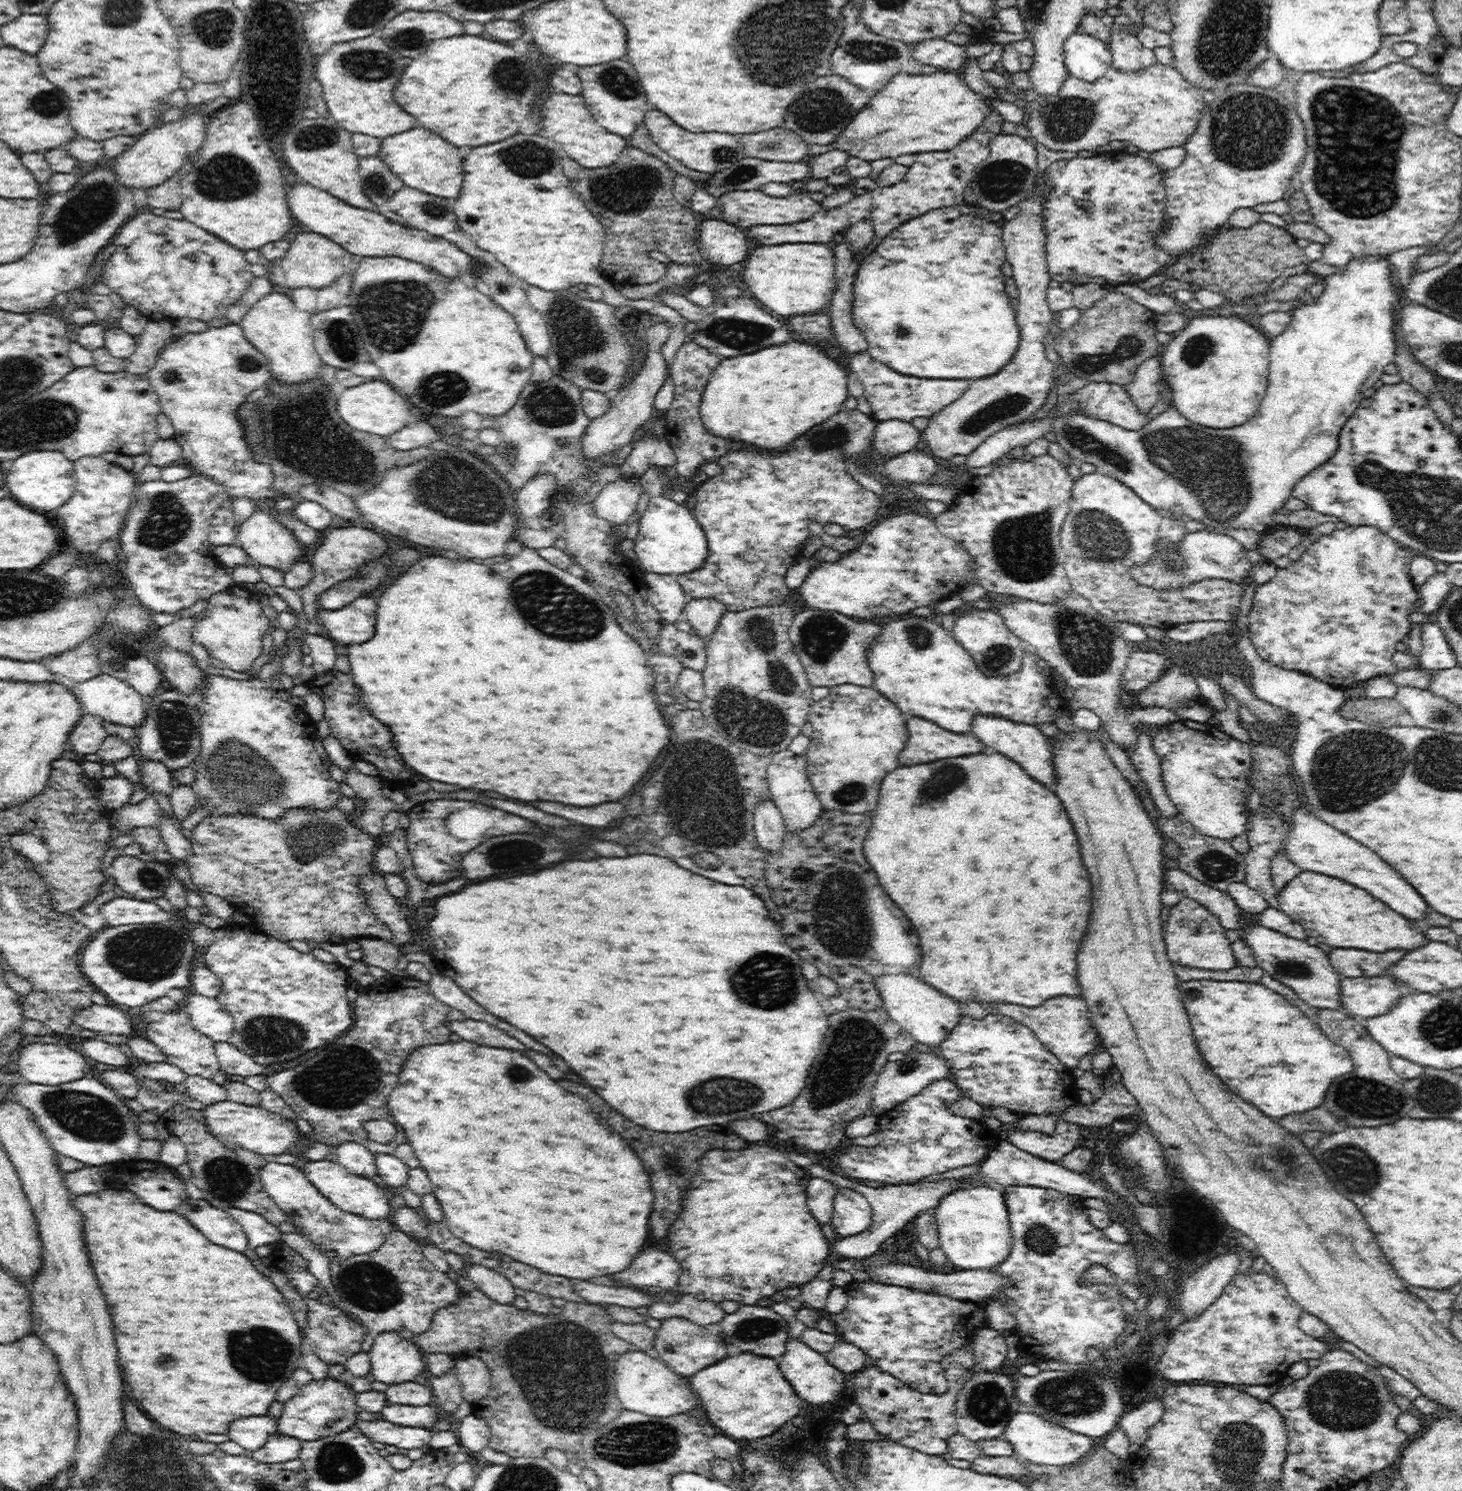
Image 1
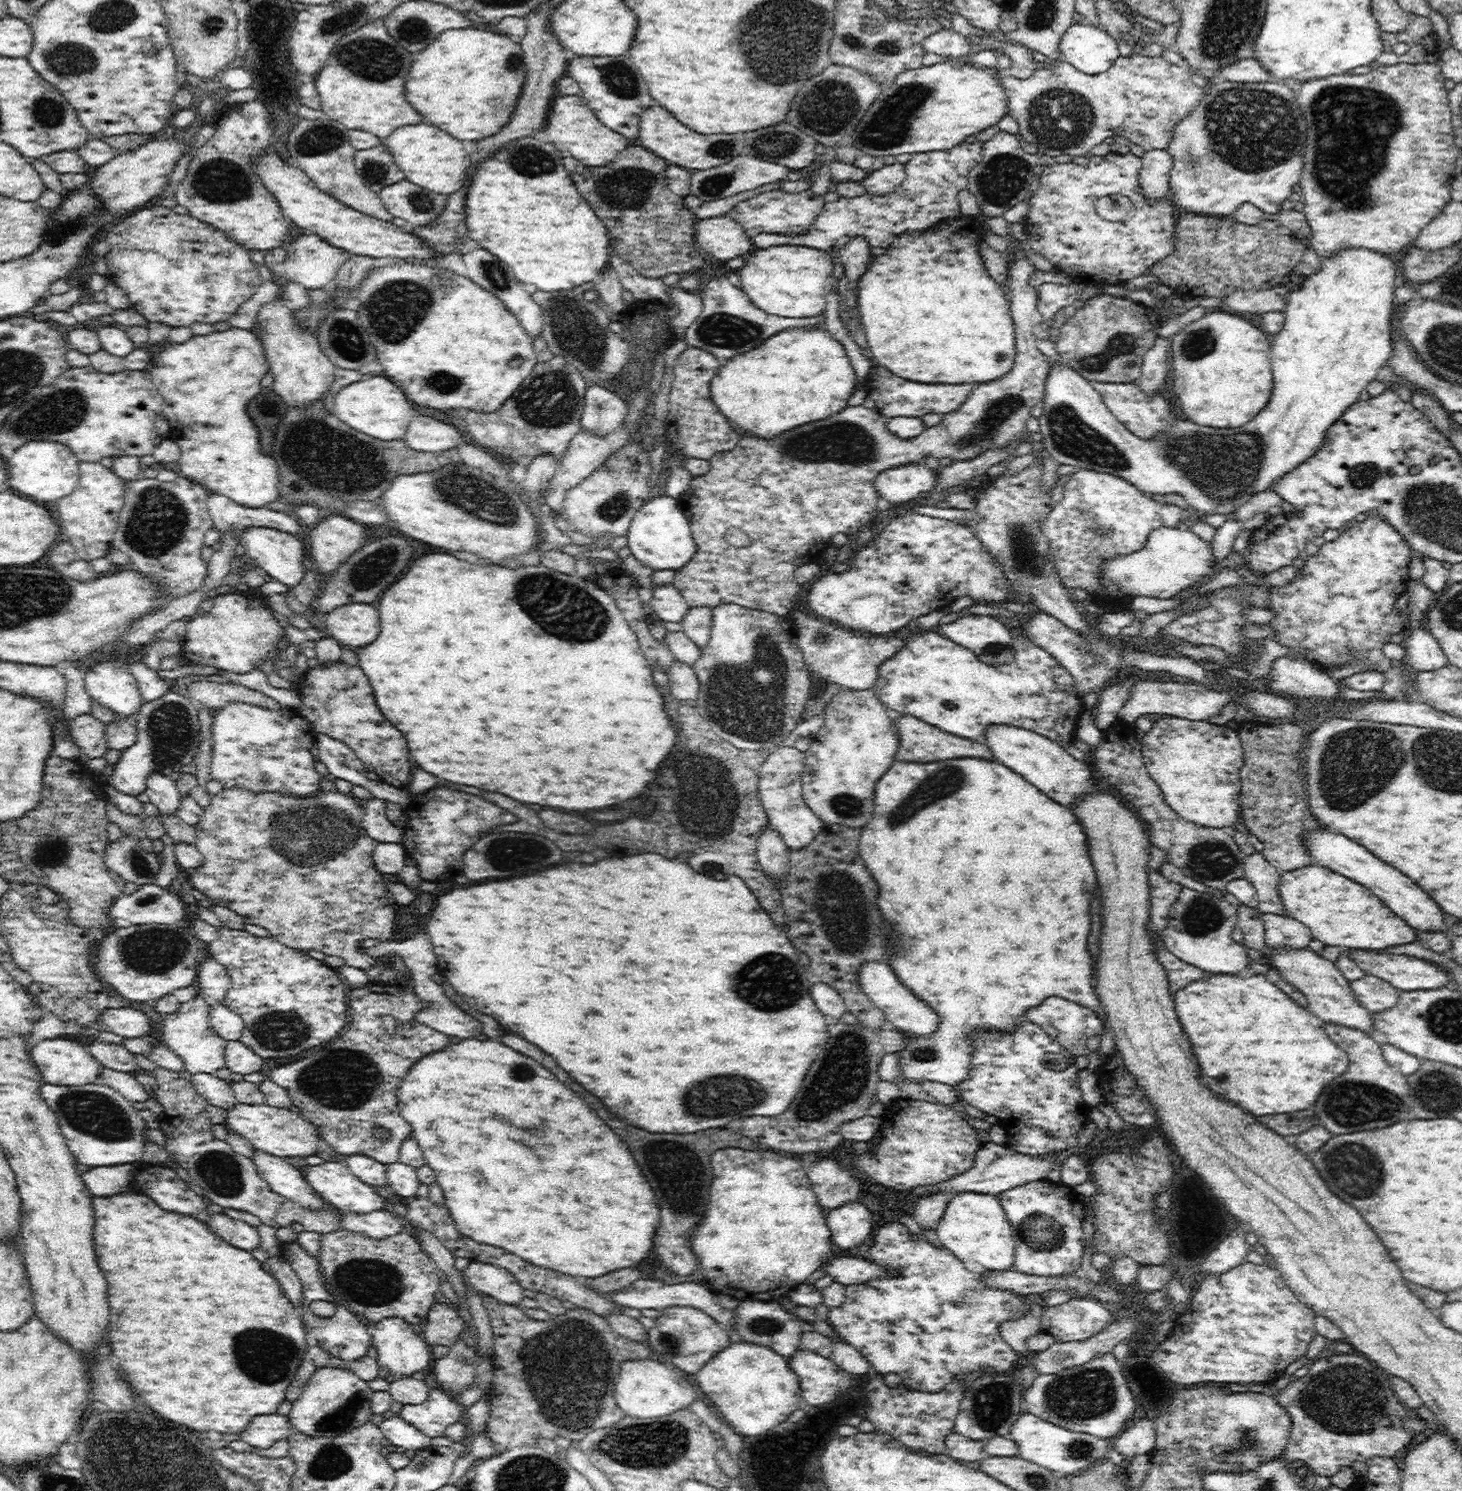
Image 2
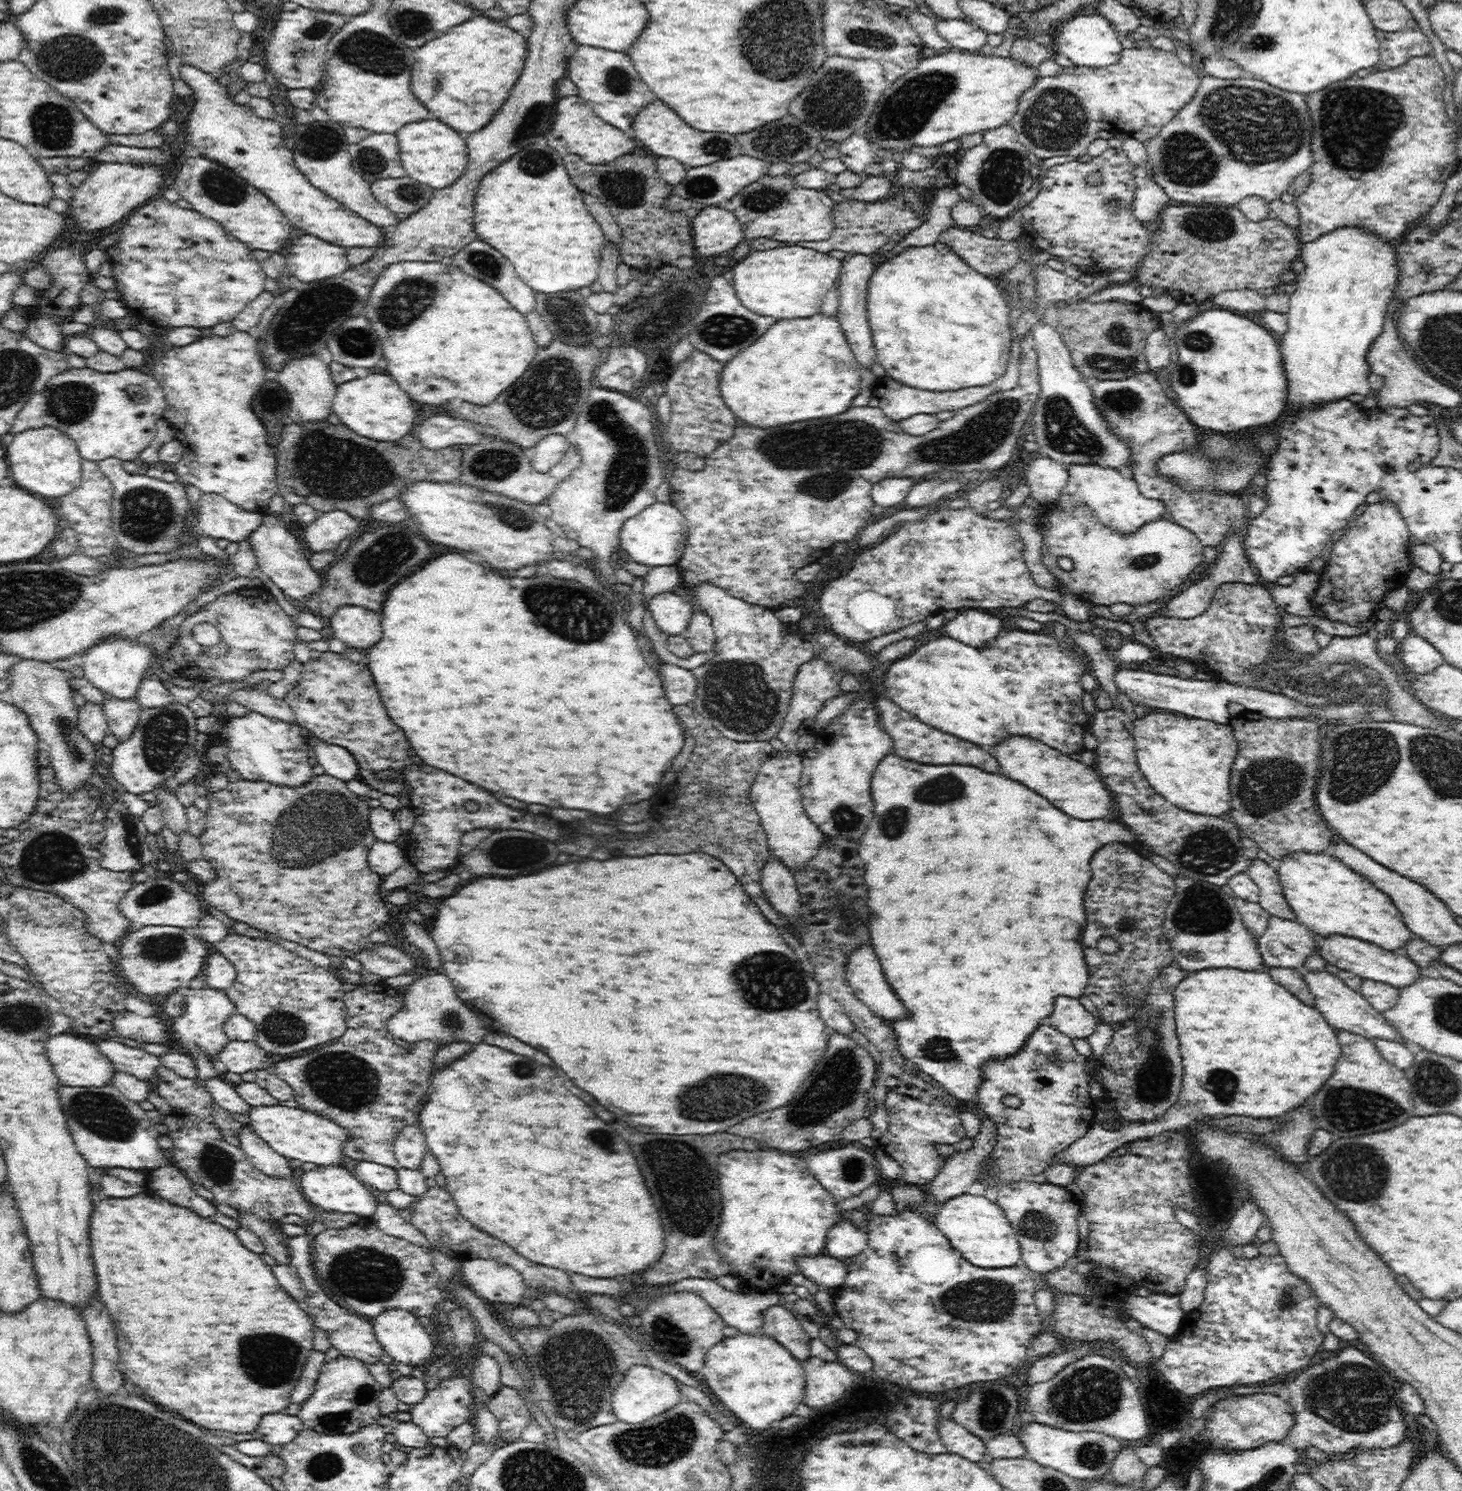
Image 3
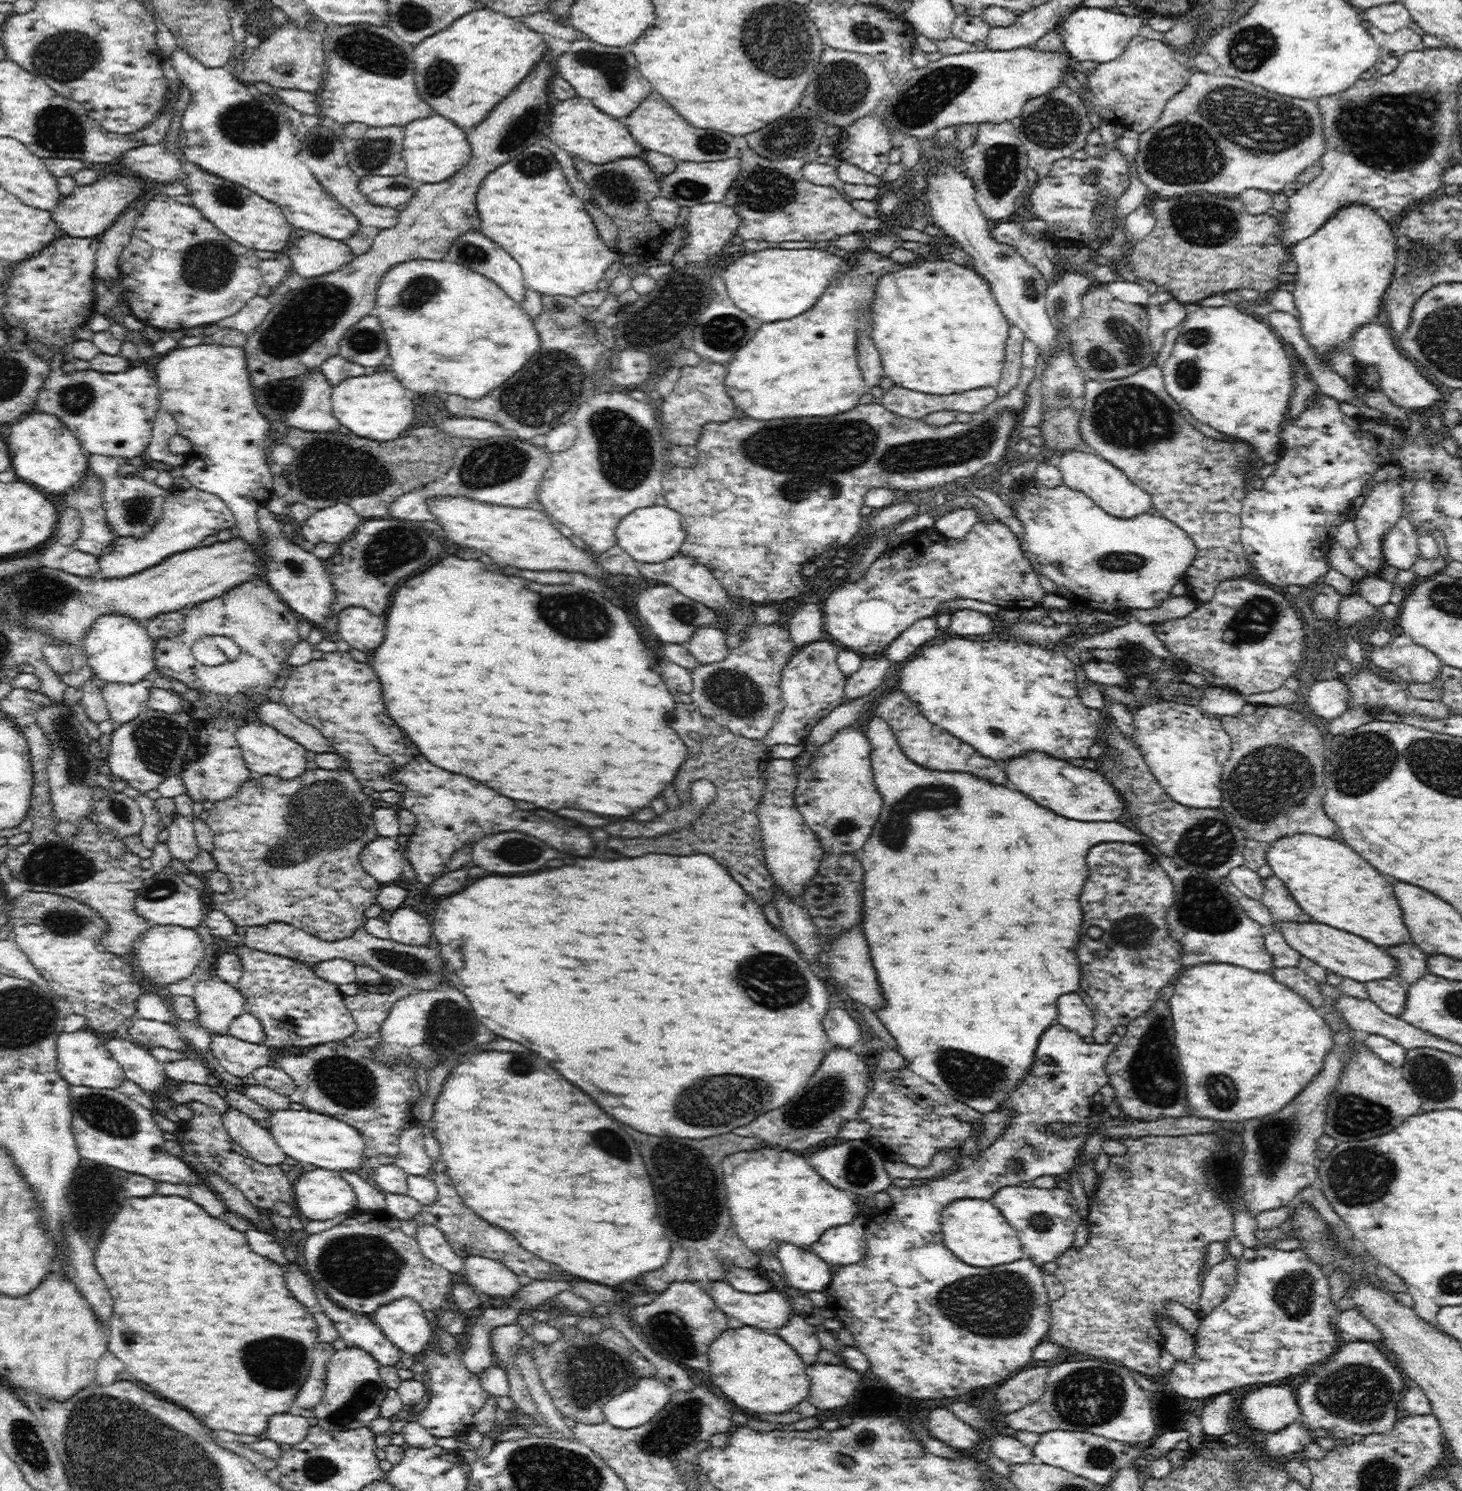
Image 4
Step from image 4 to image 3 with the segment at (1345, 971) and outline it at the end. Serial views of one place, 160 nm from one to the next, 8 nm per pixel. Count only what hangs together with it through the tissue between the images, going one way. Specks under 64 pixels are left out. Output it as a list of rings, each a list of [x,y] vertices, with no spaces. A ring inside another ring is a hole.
[[[1314,936],[1316,939],[1316,949],[1322,957],[1339,969],[1346,970],[1354,975],[1358,975],[1363,979],[1372,979],[1373,981],[1390,983],[1398,989],[1404,986],[1410,986],[1412,982],[1416,982],[1420,978],[1420,969],[1418,965],[1412,961],[1408,955],[1394,954],[1394,952],[1384,952],[1384,948],[1370,944],[1370,942],[1362,942],[1358,938],[1350,938],[1350,936]]]

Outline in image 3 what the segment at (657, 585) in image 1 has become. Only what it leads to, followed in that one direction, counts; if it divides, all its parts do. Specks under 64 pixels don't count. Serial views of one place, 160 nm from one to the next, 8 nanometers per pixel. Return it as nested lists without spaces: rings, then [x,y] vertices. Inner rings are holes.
[[[680,590],[658,594],[643,602],[643,606],[650,610],[656,626],[669,636],[680,635],[687,629],[694,614],[691,601]]]

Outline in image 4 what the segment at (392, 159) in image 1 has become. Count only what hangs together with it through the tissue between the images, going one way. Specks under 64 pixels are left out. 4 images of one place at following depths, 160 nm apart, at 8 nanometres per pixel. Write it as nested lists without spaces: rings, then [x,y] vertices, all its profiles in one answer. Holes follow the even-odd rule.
[[[440,114],[418,118],[405,126],[402,154],[406,165],[406,176],[430,184],[450,178],[472,156],[470,144],[462,128]]]

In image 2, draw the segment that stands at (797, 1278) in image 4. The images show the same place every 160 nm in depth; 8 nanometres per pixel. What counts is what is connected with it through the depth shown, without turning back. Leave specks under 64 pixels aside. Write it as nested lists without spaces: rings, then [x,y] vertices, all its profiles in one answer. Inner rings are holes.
[[[841,1257],[836,1258],[830,1264],[824,1264],[823,1268],[827,1275],[832,1276],[833,1280],[848,1286],[850,1284],[862,1284],[880,1276],[888,1276],[882,1266],[876,1262],[869,1262],[862,1257]]]

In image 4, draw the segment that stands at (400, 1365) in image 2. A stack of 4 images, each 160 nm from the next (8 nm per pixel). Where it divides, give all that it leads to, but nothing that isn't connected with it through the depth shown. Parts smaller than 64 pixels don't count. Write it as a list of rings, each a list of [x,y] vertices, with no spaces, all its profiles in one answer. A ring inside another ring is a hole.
[[[396,1298],[375,1310],[374,1320],[388,1341],[407,1356],[424,1352],[432,1330],[424,1309],[411,1298]]]

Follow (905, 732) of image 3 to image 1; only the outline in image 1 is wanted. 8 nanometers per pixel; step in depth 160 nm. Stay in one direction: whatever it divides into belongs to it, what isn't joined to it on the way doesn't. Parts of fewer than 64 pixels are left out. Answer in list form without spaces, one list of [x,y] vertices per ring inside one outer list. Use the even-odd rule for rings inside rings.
[[[926,718],[908,720],[908,744],[900,754],[902,766],[934,762],[950,756],[966,756],[982,752],[984,744],[968,734],[952,734]]]

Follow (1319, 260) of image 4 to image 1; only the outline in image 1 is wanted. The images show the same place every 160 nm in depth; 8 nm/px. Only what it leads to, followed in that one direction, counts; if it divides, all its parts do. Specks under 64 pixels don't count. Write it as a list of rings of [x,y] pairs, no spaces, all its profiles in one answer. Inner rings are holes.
[[[1387,257],[1353,259],[1343,268],[1343,274],[1326,276],[1325,289],[1318,299],[1304,298],[1302,306],[1291,312],[1288,326],[1270,344],[1268,390],[1258,416],[1250,420],[1248,446],[1244,446],[1248,430],[1244,432],[1240,426],[1214,430],[1192,424],[1173,404],[1140,430],[1126,430],[1087,416],[1081,410],[1054,415],[1052,431],[1056,436],[1055,442],[1074,462],[1094,464],[1098,472],[1123,482],[1156,509],[1170,510],[1184,519],[1203,522],[1210,530],[1247,528],[1260,536],[1274,530],[1278,525],[1274,516],[1282,512],[1282,506],[1292,497],[1296,482],[1336,454],[1338,434],[1360,406],[1364,390],[1374,387],[1380,376],[1385,374],[1384,368],[1395,362],[1397,346],[1392,331],[1392,307],[1400,294],[1392,288],[1390,267]]]

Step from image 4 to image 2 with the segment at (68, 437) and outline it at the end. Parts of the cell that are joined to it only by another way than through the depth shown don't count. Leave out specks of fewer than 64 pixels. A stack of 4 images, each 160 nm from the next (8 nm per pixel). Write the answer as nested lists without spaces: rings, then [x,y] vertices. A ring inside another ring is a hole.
[[[28,440],[20,446],[8,460],[10,464],[8,486],[18,492],[34,498],[36,502],[54,502],[59,498],[68,497],[76,490],[79,483],[78,457],[69,446],[52,440]]]

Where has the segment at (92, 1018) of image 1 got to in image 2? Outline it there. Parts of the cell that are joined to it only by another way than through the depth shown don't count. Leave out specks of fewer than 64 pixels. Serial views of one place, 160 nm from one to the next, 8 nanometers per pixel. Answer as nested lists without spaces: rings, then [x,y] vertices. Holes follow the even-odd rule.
[[[108,1007],[95,1027],[98,1031],[107,1030],[123,1038],[148,1039],[151,1023],[150,1018],[143,1011],[130,1007],[117,1009]]]

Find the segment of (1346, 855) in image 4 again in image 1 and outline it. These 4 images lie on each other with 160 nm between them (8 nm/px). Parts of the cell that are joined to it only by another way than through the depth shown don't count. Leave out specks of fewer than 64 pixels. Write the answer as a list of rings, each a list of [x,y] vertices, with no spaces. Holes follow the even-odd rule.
[[[1309,870],[1301,871],[1279,891],[1279,909],[1300,923],[1308,937],[1313,936],[1335,949],[1360,948],[1372,952],[1386,952],[1394,948],[1414,950],[1426,940],[1414,920],[1392,912],[1366,890],[1338,877]]]

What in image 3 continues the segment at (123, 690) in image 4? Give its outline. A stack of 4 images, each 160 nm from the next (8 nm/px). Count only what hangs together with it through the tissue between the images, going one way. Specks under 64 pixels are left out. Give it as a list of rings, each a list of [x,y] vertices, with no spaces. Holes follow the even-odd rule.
[[[105,694],[102,705],[108,718],[109,733],[118,741],[126,741],[134,733],[140,720],[141,710],[137,699],[122,700]]]

